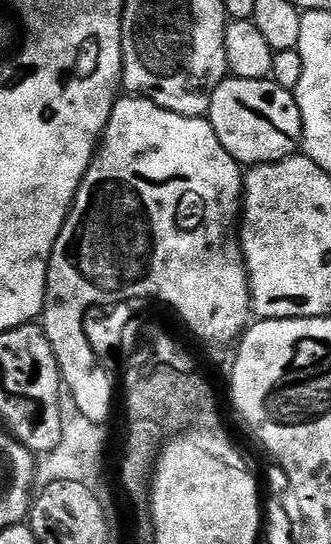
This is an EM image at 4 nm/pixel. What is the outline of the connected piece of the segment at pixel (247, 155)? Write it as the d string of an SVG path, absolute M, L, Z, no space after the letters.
M226 76L217 84L207 120L219 135L219 143L242 166L252 167L294 156L301 143L301 116L292 92L272 79Z

